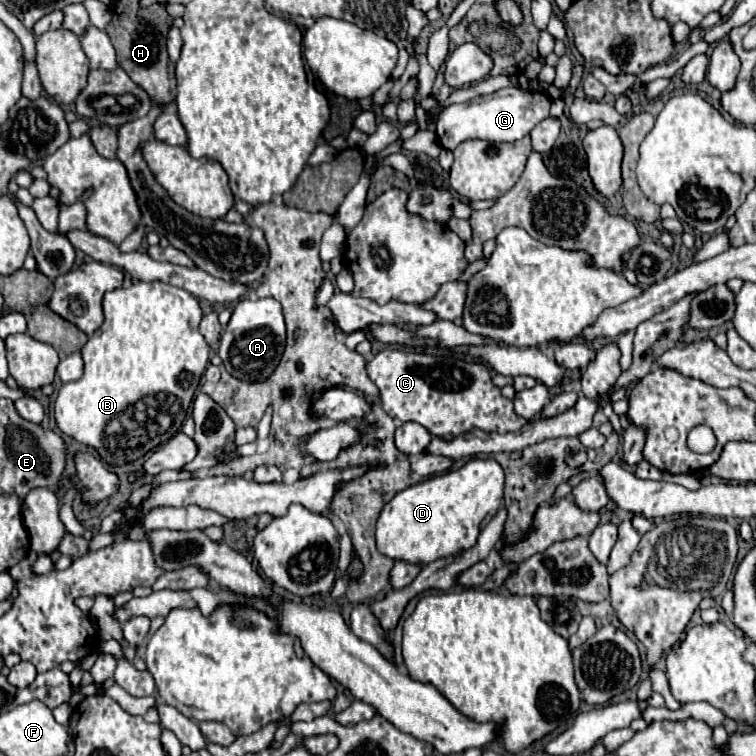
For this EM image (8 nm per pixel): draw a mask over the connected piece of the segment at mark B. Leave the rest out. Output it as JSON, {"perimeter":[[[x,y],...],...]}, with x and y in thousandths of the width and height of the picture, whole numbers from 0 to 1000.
{"perimeter":[[[180,372],[172,380],[156,380],[140,388],[135,406],[140,422],[108,462],[111,496],[103,504],[82,509],[71,546],[82,573],[124,591],[140,612],[164,615],[212,591],[222,578],[230,578],[238,570],[265,499],[275,483],[278,459],[262,438],[267,422],[262,396],[238,380],[212,372]]]}

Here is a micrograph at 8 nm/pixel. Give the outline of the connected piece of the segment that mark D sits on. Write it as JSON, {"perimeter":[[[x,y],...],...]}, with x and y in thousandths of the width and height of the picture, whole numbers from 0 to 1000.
{"perimeter":[[[622,607],[608,620],[556,636],[513,663],[497,692],[500,729],[519,739],[571,745],[622,726],[664,668],[667,623],[653,607]]]}

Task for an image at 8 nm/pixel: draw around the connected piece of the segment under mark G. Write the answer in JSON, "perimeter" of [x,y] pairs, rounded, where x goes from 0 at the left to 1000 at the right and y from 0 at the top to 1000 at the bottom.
{"perimeter":[[[675,115],[672,120],[630,128],[619,136],[595,139],[579,155],[579,187],[587,197],[603,197],[611,187],[619,184],[646,184],[646,187],[685,187],[698,179],[714,160],[725,155],[728,131],[717,120],[690,120],[685,115]]]}

